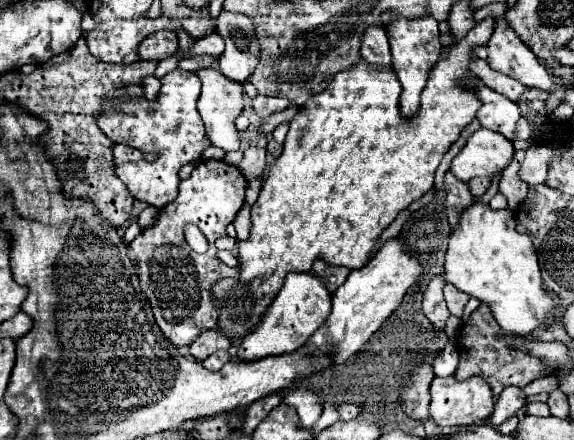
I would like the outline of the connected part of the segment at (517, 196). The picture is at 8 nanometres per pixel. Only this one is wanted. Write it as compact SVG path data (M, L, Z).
M526 149L516 151L510 167L500 177L500 193L508 199L510 209L516 209L524 201L524 195L528 191L528 185L518 177L518 171L520 171L522 161L524 161L524 153L526 153Z

